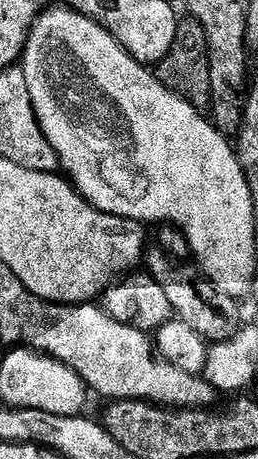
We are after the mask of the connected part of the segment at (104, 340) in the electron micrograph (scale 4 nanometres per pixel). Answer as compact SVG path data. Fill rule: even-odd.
M93 303L65 306L65 317L61 317L57 333L53 333L53 345L49 345L48 356L55 357L67 367L74 369L92 392L94 389L99 396L110 397L113 401L119 401L118 403L152 401L166 407L193 407L198 403L208 402L205 400L213 393L203 376L179 371L175 363L163 359L148 332L141 332L134 325L117 322L103 308Z

